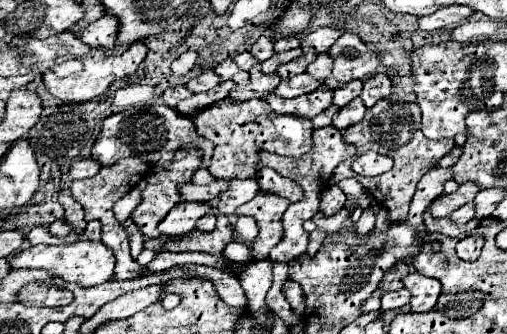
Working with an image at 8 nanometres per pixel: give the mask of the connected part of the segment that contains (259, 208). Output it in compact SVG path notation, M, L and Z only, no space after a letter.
M257 193L251 201L235 209L235 215L251 215L257 221L259 235L252 243L255 259L267 259L269 249L275 247L283 237L283 213L289 207L285 197L273 193Z

